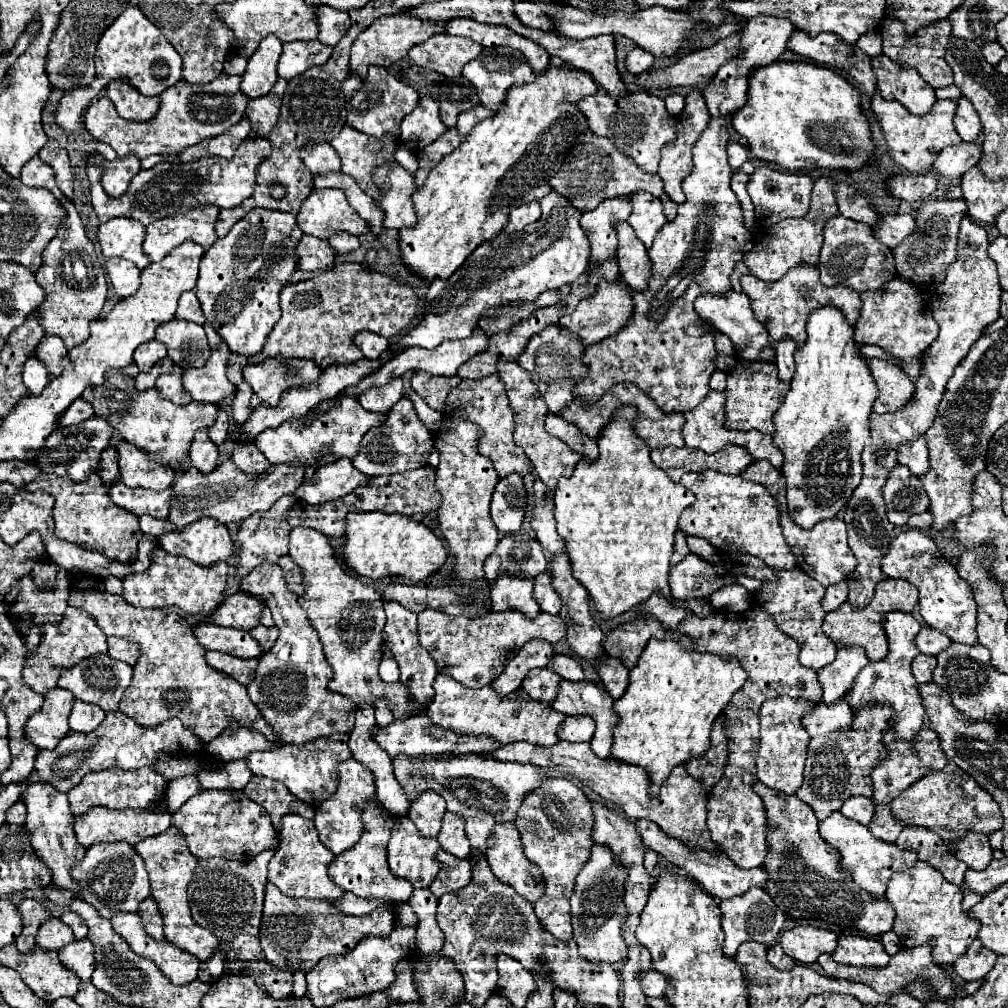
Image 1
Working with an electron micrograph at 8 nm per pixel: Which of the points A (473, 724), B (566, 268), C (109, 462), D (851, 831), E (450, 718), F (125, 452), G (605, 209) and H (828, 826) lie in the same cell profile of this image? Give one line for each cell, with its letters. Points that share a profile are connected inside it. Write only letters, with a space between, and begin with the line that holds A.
A E
B
C
D H
F
G

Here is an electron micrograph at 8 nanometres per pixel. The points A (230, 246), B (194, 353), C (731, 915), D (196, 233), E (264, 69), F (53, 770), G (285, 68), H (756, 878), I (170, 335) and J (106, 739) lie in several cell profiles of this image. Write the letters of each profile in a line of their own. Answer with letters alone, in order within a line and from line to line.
A
B I
C
D
E
F J
G
H

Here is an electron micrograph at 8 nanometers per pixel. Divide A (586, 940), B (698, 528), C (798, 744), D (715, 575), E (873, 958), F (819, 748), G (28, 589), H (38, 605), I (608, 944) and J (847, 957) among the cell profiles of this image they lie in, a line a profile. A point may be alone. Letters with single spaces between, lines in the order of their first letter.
A I
B
C
D
E J
F
G H

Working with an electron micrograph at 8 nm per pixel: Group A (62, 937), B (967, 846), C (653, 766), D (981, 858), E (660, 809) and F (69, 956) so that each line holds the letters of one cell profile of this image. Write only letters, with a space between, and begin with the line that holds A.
A
B D
C
E
F

